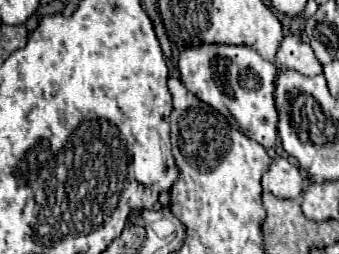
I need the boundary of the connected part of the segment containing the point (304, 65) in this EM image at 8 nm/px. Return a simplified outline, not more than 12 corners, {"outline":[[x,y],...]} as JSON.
{"outline":[[284,36],[276,62],[304,76],[322,74],[310,44]]}

